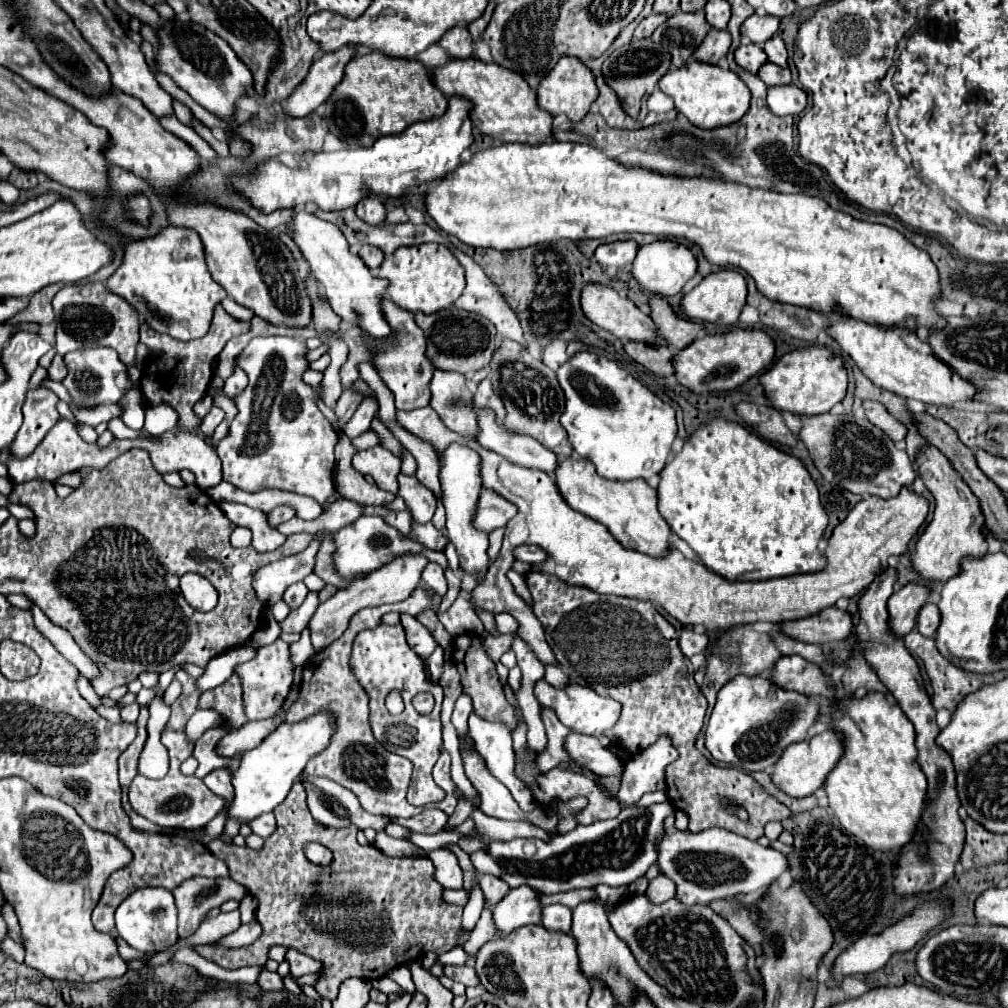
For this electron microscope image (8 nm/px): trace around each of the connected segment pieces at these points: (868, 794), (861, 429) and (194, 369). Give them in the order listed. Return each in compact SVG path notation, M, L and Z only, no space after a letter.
M883 693L851 697L843 703L843 711L845 715L835 721L835 731L845 733L845 753L825 781L829 807L849 833L863 839L871 849L899 851L911 841L911 835L919 823L919 815L923 815L923 803L927 803L927 779L917 763L915 729L895 699Z
M815 415L811 419L803 419L803 429L799 439L807 445L811 459L819 473L851 493L857 495L877 495L881 499L895 497L903 485L911 485L915 473L911 469L911 459L905 449L897 449L897 445L883 433L879 427L869 423L869 419L855 419L851 415Z
M219 303L219 307L215 307L215 315L213 315L207 335L201 339L195 339L195 341L189 341L189 343L171 339L169 335L159 335L157 331L151 331L151 327L147 327L147 323L143 323L139 329L141 343L145 343L151 351L157 351L157 355L151 357L149 363L145 365L143 377L141 377L141 393L145 397L147 407L153 407L159 403L169 403L179 413L179 429L181 431L199 429L201 419L193 413L193 405L201 399L203 387L209 387L209 383L213 379L213 361L223 351L225 343L231 337L243 335L249 329L251 329L251 323L231 317L221 307L221 303Z

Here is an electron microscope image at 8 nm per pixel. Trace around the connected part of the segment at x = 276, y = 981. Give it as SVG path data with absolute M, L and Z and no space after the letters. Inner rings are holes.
M263 969L263 973L259 975L257 983L265 989L265 991L283 991L283 979L277 973L269 973L267 969Z

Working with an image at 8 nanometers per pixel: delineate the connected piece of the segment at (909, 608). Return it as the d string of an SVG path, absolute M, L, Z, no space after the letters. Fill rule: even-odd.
M907 583L899 591L895 591L889 599L889 623L893 633L899 637L905 637L913 627L919 613L919 607L923 607L929 597L931 589L923 583Z

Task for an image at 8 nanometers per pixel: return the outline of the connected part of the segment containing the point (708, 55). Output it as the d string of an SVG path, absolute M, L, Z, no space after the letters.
M711 29L693 57L697 61L717 65L719 59L723 59L727 55L729 47L731 47L731 33L725 29Z

